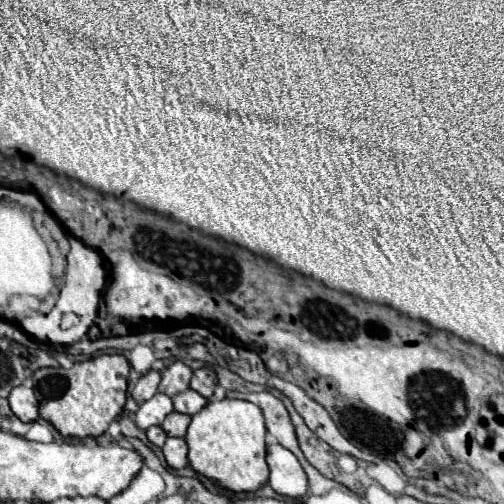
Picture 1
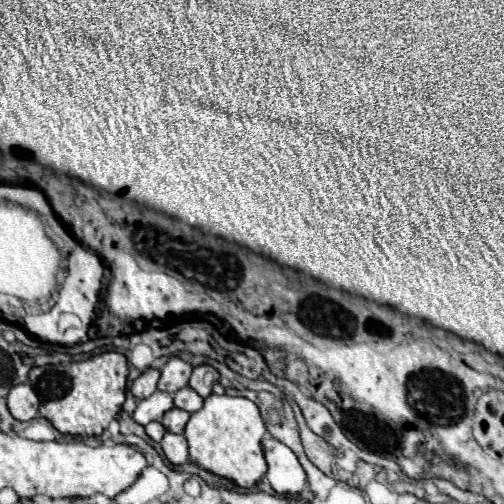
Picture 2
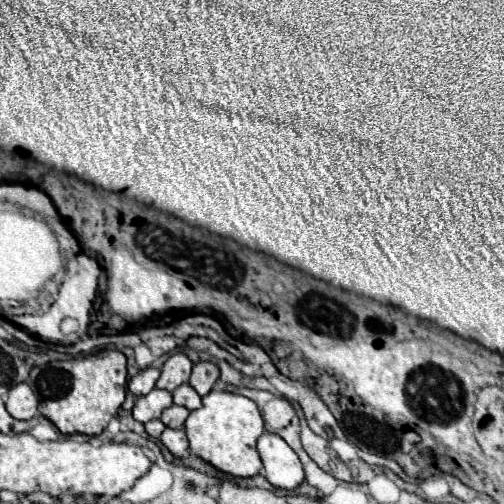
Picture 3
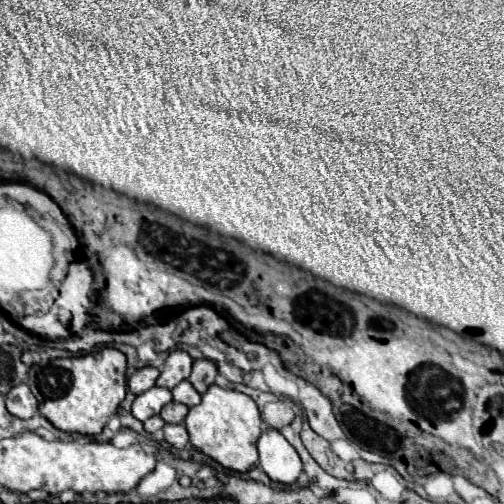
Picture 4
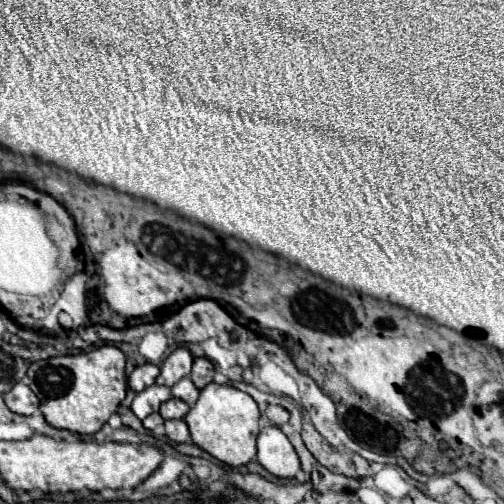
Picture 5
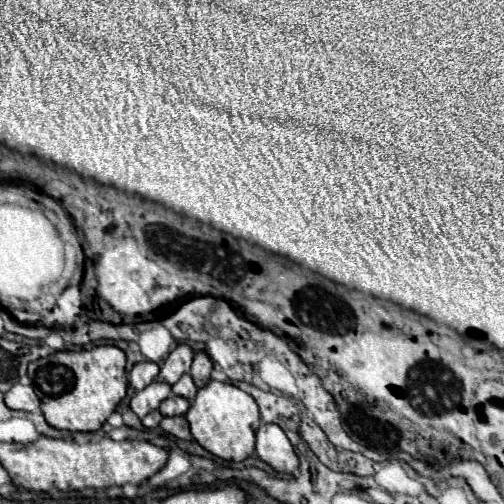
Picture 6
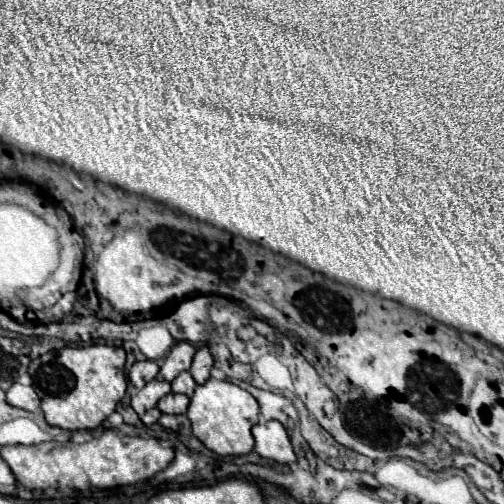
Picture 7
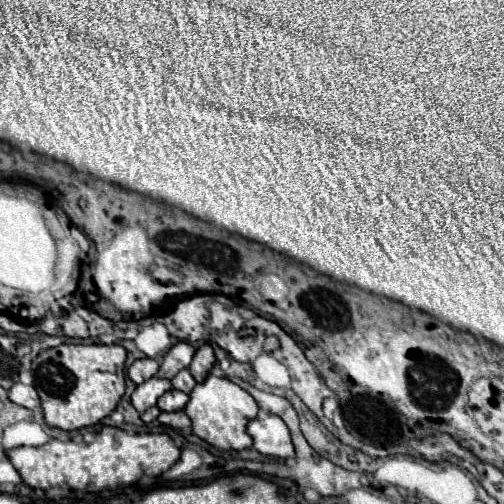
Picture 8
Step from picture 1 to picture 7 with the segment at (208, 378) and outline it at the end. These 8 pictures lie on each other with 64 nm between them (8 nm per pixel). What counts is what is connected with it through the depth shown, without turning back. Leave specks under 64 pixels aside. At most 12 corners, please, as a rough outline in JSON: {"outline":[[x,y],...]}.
{"outline":[[202,346],[192,362],[190,374],[196,384],[210,378],[214,358]]}

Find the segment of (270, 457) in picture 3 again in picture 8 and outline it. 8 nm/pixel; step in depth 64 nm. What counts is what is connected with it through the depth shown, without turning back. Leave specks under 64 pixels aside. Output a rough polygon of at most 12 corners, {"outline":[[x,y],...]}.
{"outline":[[260,414],[248,422],[254,448],[264,456],[294,458],[282,418]]}

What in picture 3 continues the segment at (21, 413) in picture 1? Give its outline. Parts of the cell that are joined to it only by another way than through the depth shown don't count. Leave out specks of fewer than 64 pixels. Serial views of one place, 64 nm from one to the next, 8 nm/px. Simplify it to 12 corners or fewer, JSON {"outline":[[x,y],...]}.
{"outline":[[16,384],[6,410],[16,420],[38,416],[38,398],[28,384]]}

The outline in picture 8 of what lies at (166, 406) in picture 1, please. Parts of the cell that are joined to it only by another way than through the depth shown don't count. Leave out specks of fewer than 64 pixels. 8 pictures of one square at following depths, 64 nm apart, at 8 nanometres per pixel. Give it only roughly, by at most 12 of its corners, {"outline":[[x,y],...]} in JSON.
{"outline":[[158,376],[136,386],[132,406],[142,414],[172,388]]}

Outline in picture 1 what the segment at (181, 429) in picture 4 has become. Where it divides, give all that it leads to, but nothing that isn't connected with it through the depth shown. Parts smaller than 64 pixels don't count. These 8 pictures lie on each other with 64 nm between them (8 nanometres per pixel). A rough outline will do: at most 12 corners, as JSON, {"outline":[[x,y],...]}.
{"outline":[[166,438],[162,446],[170,468],[188,466],[188,446],[184,438]]}

